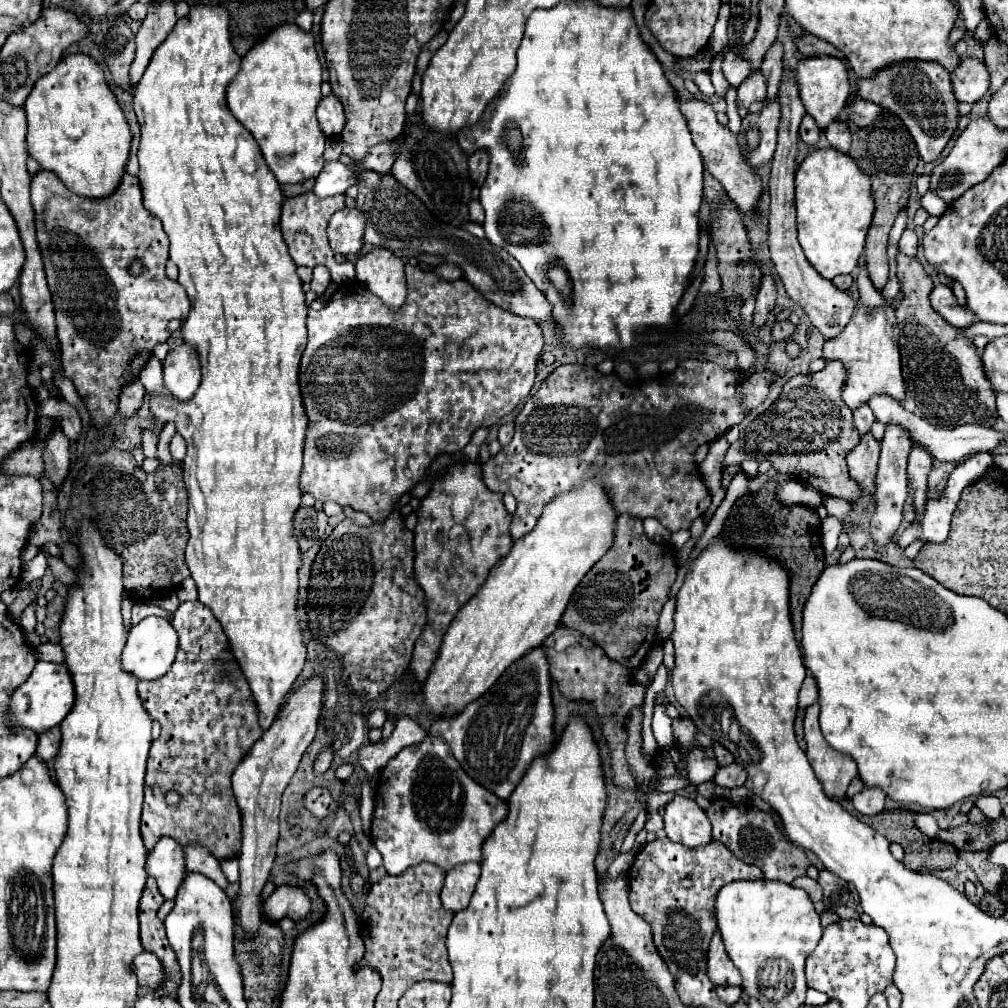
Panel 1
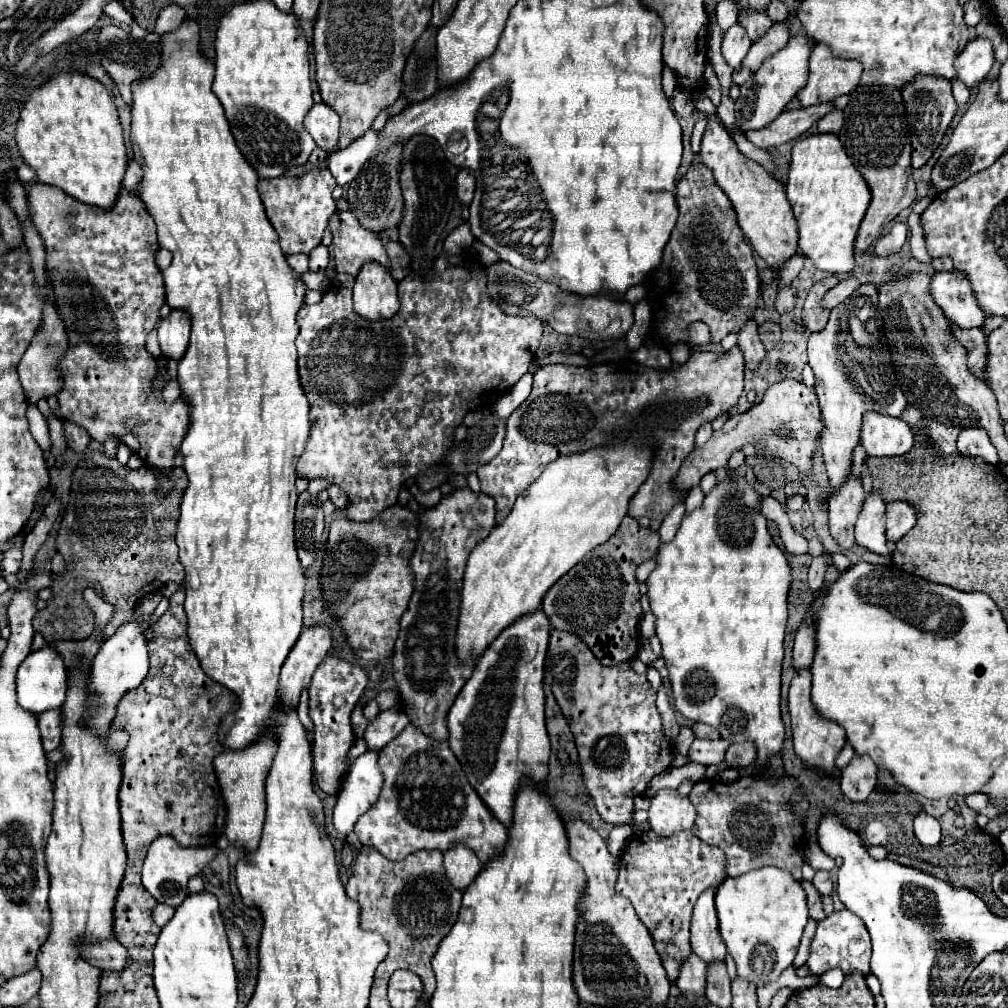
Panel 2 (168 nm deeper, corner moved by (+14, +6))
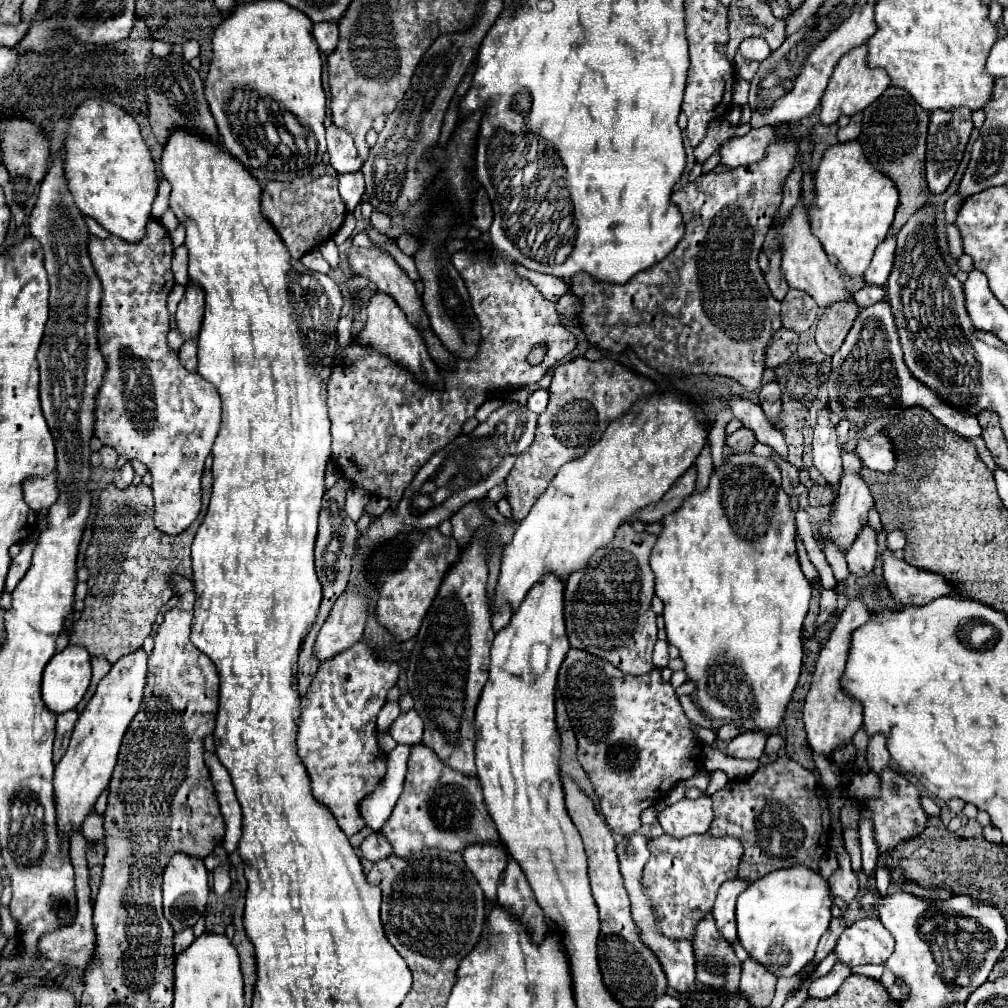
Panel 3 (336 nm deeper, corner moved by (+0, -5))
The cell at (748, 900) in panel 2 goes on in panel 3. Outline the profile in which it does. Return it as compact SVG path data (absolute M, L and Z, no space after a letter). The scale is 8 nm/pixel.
M790 866L754 880L736 902L738 938L748 954L776 978L796 976L812 958L820 936L828 930L832 898L828 882L810 868Z

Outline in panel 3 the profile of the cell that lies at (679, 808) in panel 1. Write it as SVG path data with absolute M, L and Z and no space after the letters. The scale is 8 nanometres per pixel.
M702 794L696 800L680 800L672 806L668 806L658 822L664 828L666 834L684 838L690 834L704 834L710 830L710 824L714 820L714 810L712 810L712 800Z

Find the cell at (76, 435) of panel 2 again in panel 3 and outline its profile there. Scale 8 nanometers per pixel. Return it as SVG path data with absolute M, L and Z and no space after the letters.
M104 446L102 450L100 450L100 456L102 456L102 466L104 468L116 468L116 462L118 462L118 454L116 454L116 450L114 448L110 448L110 446Z

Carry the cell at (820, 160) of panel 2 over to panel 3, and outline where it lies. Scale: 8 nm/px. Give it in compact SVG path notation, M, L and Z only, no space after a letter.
M860 142L830 146L816 170L816 202L810 208L810 228L826 254L838 258L848 276L862 276L876 246L888 236L898 206L898 188L890 176L874 168Z

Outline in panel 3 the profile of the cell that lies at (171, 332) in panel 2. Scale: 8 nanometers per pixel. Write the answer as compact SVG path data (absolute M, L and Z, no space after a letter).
M188 282L184 298L178 304L176 312L176 328L180 330L184 340L198 338L204 316L204 290L198 284Z

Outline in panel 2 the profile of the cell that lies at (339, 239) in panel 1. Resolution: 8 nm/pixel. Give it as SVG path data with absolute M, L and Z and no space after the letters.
M334 215L328 223L328 229L332 233L332 249L338 273L356 275L366 261L378 261L384 267L390 267L380 237L368 229L362 229L362 225L352 215Z

